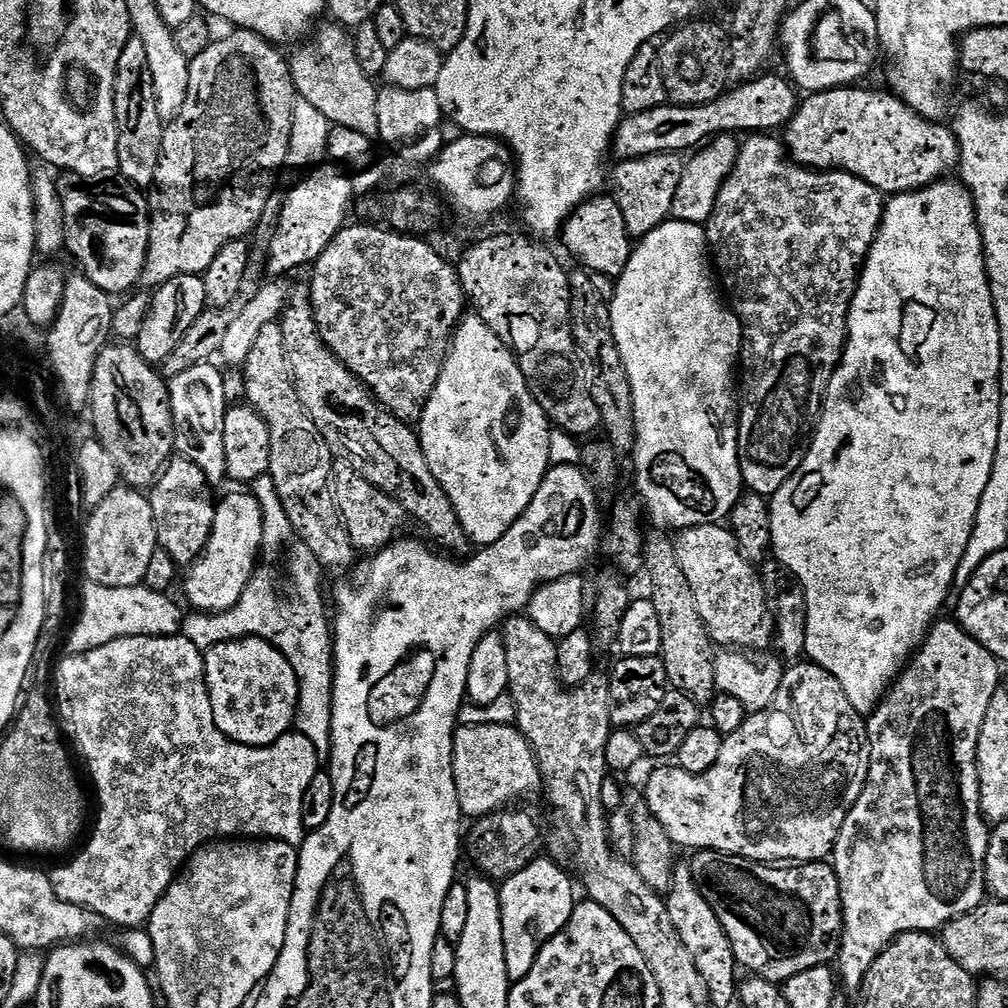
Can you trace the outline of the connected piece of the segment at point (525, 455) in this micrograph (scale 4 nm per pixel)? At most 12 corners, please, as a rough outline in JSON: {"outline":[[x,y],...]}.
{"outline":[[461,319],[418,435],[469,541],[550,467],[508,345]]}

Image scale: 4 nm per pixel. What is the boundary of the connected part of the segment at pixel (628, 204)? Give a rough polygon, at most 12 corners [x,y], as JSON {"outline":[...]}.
{"outline":[[633,155],[612,172],[633,237],[671,213],[672,160]]}

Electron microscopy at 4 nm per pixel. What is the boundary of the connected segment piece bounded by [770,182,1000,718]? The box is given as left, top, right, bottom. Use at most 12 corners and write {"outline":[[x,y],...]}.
{"outline":[[972,194],[888,220],[770,496],[804,650],[872,715],[1000,425]]}

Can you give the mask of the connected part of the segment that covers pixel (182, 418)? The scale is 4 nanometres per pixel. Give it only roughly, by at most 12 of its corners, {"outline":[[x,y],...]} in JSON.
{"outline":[[189,363],[168,384],[174,448],[225,483],[224,380]]}

